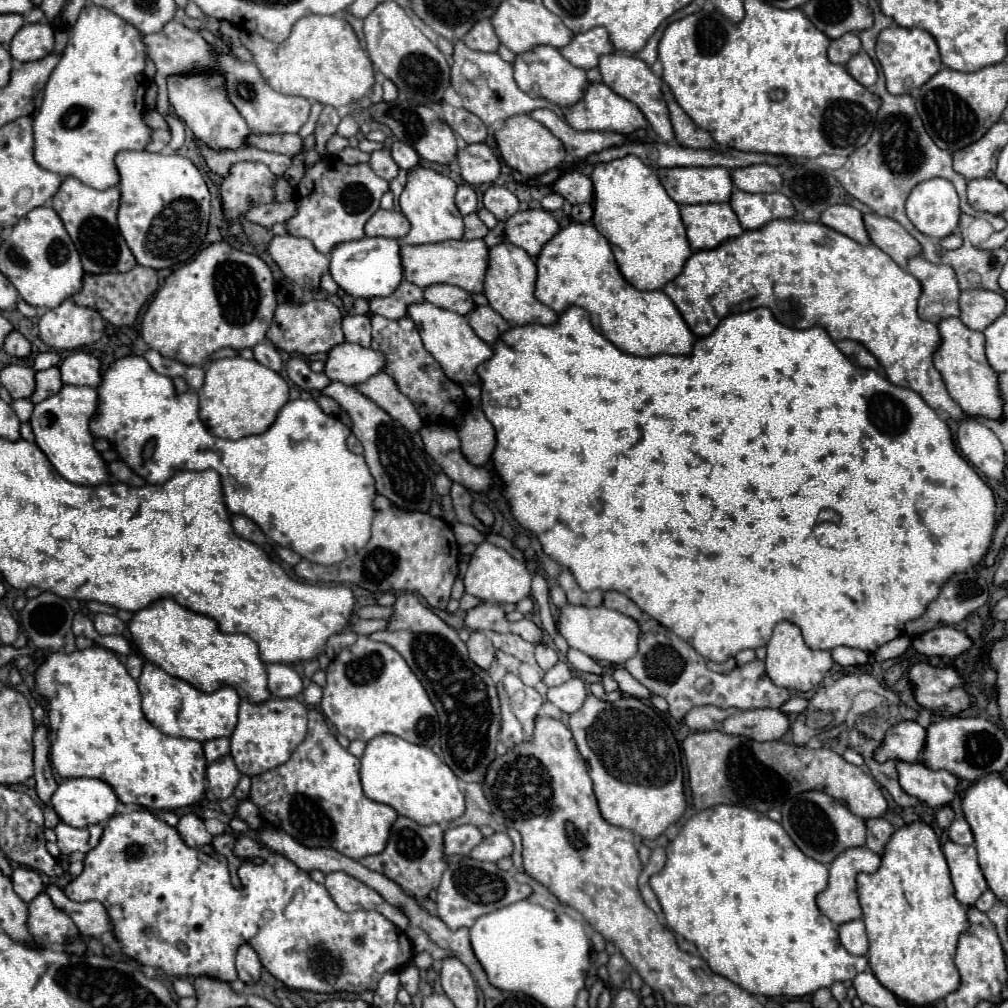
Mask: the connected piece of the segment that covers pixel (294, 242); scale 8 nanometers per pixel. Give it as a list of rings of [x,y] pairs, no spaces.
[[[275,235],[267,251],[289,281],[311,291],[319,289],[319,279],[329,269],[327,255],[319,253],[303,237]]]

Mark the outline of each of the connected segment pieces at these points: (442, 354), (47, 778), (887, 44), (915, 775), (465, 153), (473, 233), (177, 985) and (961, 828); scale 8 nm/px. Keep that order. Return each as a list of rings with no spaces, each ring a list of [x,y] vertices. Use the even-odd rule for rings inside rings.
[[[427,301],[409,305],[407,307],[407,315],[419,327],[419,333],[421,333],[425,349],[439,361],[439,365],[443,367],[445,375],[451,381],[455,381],[459,385],[477,383],[475,369],[493,355],[493,349],[491,349],[491,345],[487,345],[485,341],[481,341],[475,335],[475,331],[469,327],[467,319],[463,315],[447,311],[447,309],[441,309],[441,307],[435,307],[433,303],[427,303]]]
[[[41,725],[35,729],[33,735],[33,745],[35,745],[35,779],[37,779],[37,795],[43,803],[49,803],[53,793],[57,791],[57,781],[51,771],[49,763],[49,741],[47,741],[47,729]]]
[[[891,25],[883,29],[883,33],[877,37],[876,57],[887,79],[887,91],[891,95],[905,95],[913,89],[923,87],[941,67],[939,47],[931,33],[923,29],[905,29],[899,25]]]
[[[897,761],[899,785],[905,793],[925,801],[931,807],[949,803],[957,789],[957,777],[949,771],[933,771],[923,763]]]
[[[473,143],[457,151],[457,165],[461,179],[469,185],[493,183],[499,177],[499,159],[485,143]]]
[[[477,213],[465,215],[463,223],[465,223],[465,233],[463,233],[465,239],[483,239],[489,233],[489,229],[481,223],[481,219],[477,217]]]
[[[179,977],[179,979],[173,983],[173,989],[175,989],[175,993],[177,993],[179,997],[195,997],[195,989],[193,989],[193,985],[191,985],[189,979]]]
[[[955,819],[951,823],[949,831],[949,839],[957,845],[973,845],[973,833],[969,829],[969,823],[965,819]]]

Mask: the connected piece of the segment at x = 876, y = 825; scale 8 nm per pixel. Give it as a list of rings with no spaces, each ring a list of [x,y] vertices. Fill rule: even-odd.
[[[877,817],[877,819],[867,819],[867,847],[873,851],[873,853],[881,853],[887,839],[891,837],[893,833],[893,825],[883,819],[883,817]]]

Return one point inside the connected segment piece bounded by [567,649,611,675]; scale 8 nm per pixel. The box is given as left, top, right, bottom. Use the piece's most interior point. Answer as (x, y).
(583, 662)

